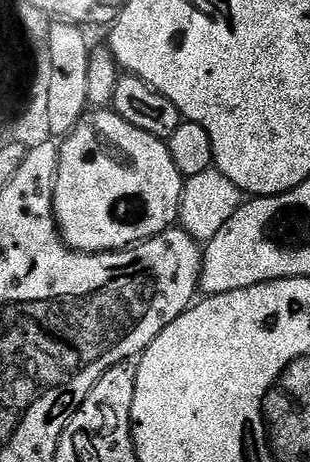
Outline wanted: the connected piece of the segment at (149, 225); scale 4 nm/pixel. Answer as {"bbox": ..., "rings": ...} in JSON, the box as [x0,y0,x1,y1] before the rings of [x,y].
{"bbox":[53,108,185,254],"rings":[[[93,108],[86,112],[72,131],[59,142],[57,152],[59,164],[55,176],[55,192],[53,193],[53,215],[57,221],[57,229],[61,231],[61,238],[73,250],[84,254],[102,254],[108,250],[126,250],[136,242],[146,242],[164,230],[170,229],[178,221],[181,213],[181,197],[185,187],[185,179],[181,177],[179,168],[175,168],[175,160],[171,160],[168,145],[162,139],[151,136],[151,132],[143,132],[143,128],[135,128],[135,124],[127,124],[123,116],[119,116],[111,108]]]}

